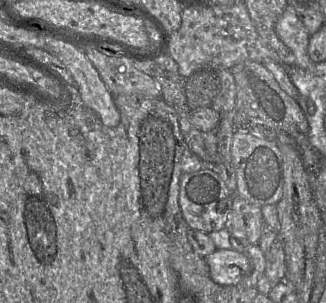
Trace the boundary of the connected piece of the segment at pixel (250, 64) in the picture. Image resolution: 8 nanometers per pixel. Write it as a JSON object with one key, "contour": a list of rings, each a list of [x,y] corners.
{"contour":[[[246,60],[231,68],[236,83],[234,107],[235,131],[255,131],[271,128],[285,131],[299,151],[309,148],[309,123],[297,100],[289,96],[278,84],[269,70],[256,61]]]}

